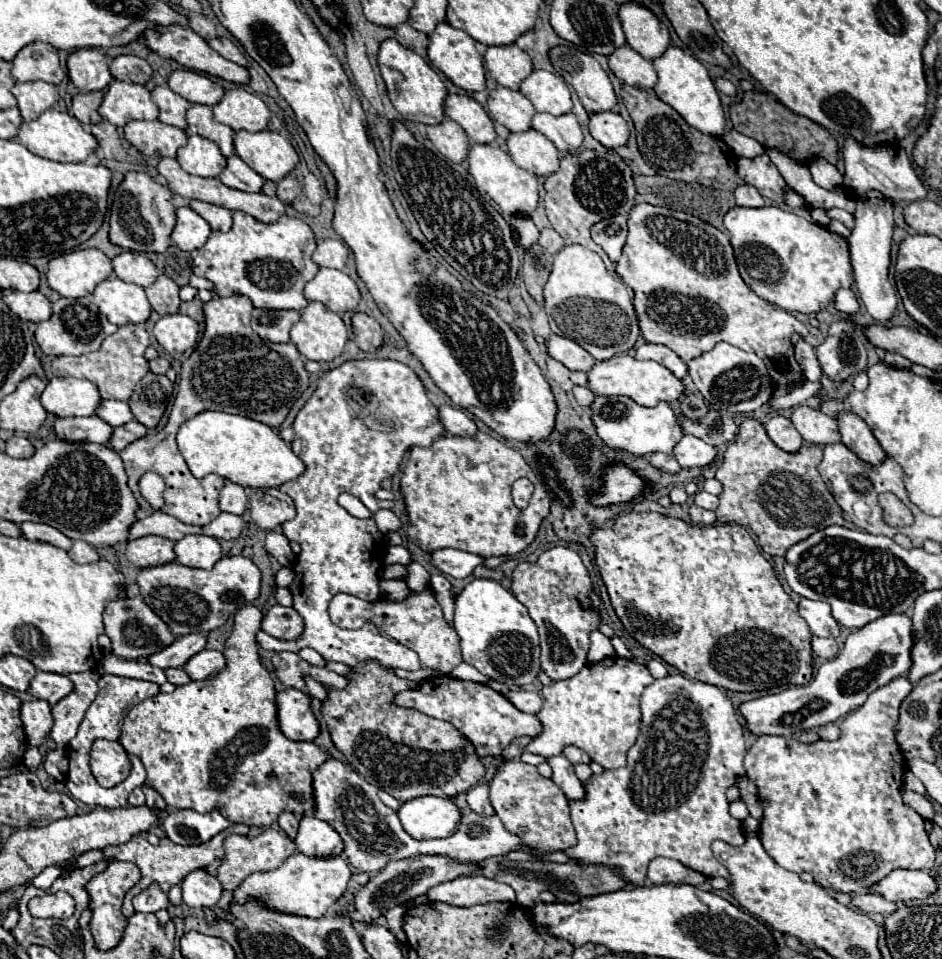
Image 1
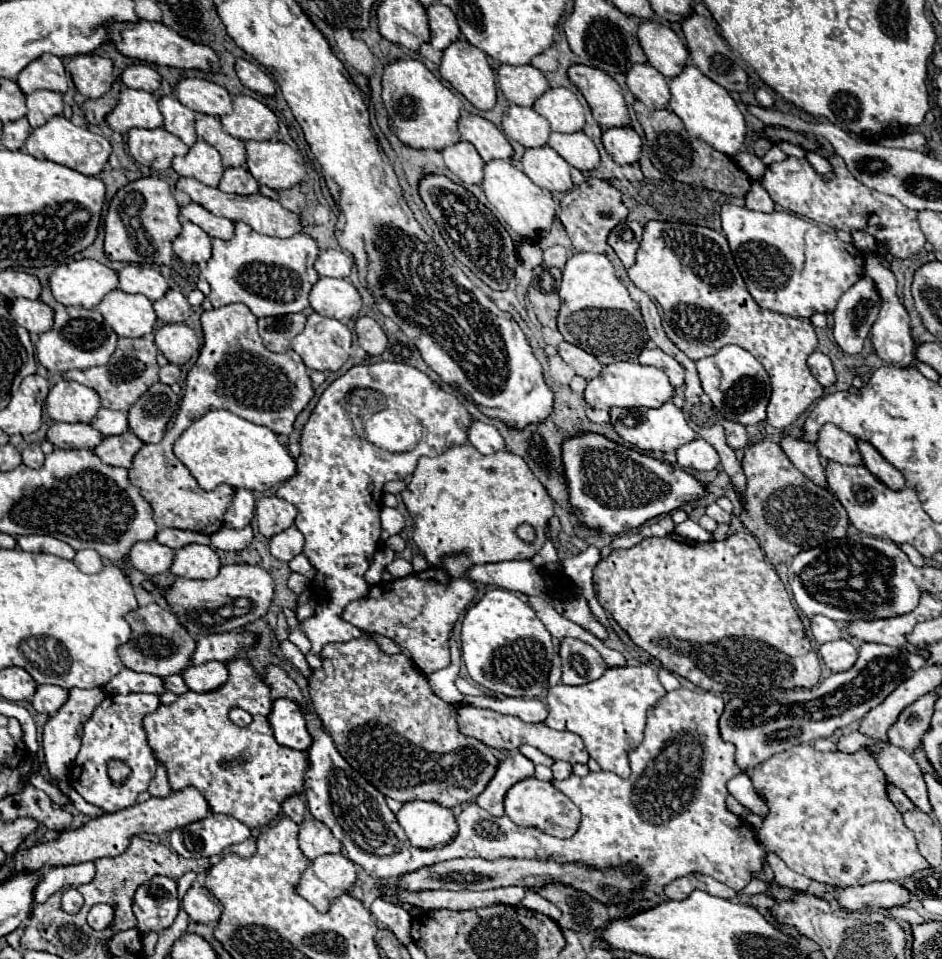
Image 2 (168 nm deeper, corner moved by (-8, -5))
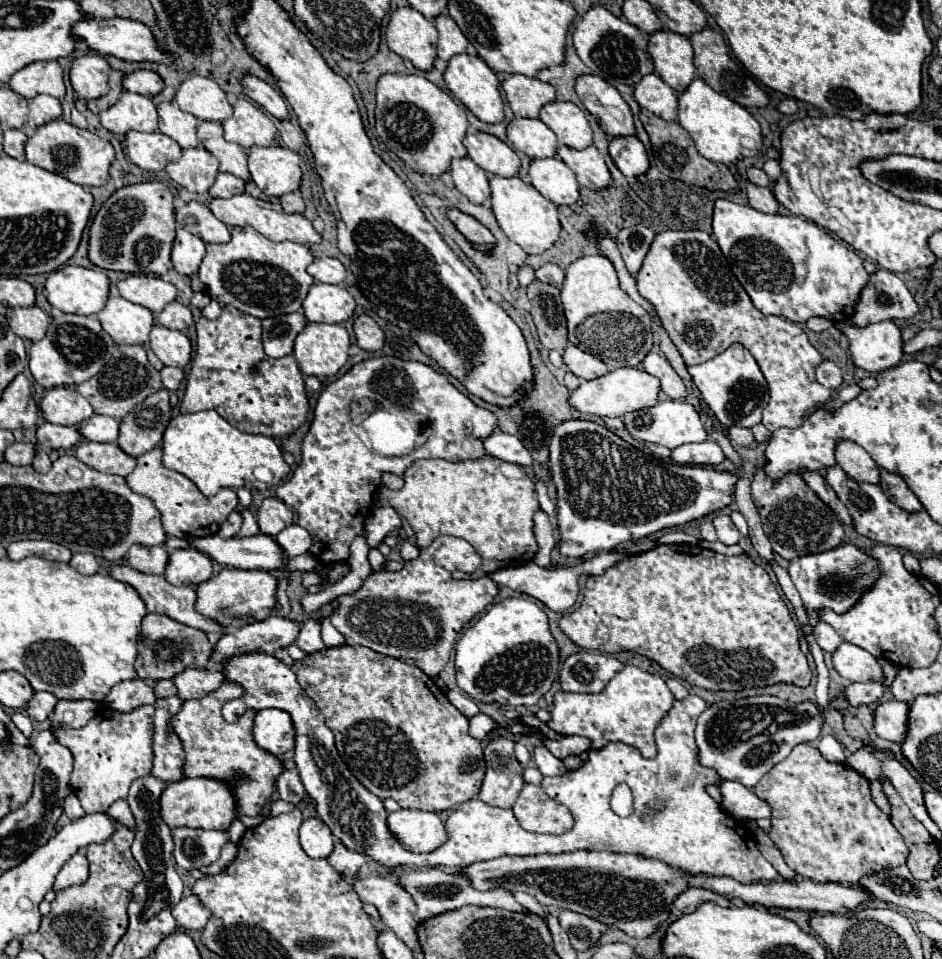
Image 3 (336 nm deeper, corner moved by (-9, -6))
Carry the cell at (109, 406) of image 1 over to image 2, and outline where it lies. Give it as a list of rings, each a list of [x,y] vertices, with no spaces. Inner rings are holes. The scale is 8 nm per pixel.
[[[100,409],[94,417],[94,421],[90,421],[90,425],[94,429],[98,429],[102,435],[122,435],[128,431],[128,419],[126,413],[118,413],[112,409]]]

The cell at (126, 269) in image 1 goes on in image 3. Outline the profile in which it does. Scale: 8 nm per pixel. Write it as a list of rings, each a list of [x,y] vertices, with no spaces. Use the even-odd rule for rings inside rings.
[[[129,274],[117,282],[117,290],[123,298],[149,308],[151,312],[161,312],[177,296],[177,288],[171,282],[149,274]]]

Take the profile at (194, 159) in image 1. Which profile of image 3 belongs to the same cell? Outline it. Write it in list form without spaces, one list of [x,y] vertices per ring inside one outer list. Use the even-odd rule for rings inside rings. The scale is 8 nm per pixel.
[[[199,144],[197,148],[183,150],[183,156],[177,162],[167,164],[165,170],[189,192],[207,192],[219,174],[219,162],[203,144]]]

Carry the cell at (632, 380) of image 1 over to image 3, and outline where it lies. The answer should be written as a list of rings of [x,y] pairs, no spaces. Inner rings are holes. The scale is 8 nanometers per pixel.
[[[615,368],[601,378],[583,380],[579,384],[579,388],[571,392],[569,404],[575,406],[579,412],[585,412],[585,414],[597,414],[601,418],[605,418],[605,416],[615,418],[615,416],[623,416],[627,412],[635,412],[635,410],[641,410],[641,408],[655,406],[657,400],[659,400],[659,392],[661,392],[659,378],[647,374],[645,370]]]

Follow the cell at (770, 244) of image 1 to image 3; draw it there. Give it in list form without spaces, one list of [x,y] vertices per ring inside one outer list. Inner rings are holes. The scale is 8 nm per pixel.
[[[717,200],[713,234],[733,274],[763,314],[781,316],[797,324],[811,316],[843,322],[851,318],[859,292],[869,280],[863,260],[851,246],[799,216],[763,214],[751,206]]]

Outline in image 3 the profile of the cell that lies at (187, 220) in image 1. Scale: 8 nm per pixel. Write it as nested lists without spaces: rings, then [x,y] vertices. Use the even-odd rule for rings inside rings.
[[[179,228],[171,252],[173,268],[187,276],[197,274],[203,256],[205,256],[205,242],[199,236],[187,232],[185,228]]]

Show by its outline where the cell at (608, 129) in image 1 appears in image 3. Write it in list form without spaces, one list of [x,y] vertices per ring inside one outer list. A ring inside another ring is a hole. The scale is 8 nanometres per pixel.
[[[619,136],[609,140],[609,154],[615,166],[625,176],[645,174],[649,168],[649,158],[643,142],[637,136]]]

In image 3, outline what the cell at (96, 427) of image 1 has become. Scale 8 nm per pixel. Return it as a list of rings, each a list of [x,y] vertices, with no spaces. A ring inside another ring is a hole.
[[[45,422],[43,426],[37,428],[39,444],[45,446],[45,448],[53,448],[53,450],[75,448],[81,442],[81,438],[83,436],[73,426],[57,426],[57,424]]]

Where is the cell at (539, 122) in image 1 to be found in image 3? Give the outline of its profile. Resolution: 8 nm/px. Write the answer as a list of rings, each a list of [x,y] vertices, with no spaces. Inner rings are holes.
[[[559,146],[557,156],[575,172],[577,182],[589,190],[601,190],[611,184],[611,174],[599,150],[587,146],[587,150],[571,150],[569,146]]]

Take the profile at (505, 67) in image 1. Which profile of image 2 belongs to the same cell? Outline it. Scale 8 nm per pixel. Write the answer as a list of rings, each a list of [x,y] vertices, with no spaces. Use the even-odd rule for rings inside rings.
[[[502,65],[498,69],[498,83],[506,99],[520,107],[532,107],[534,101],[550,89],[544,73],[532,65]]]

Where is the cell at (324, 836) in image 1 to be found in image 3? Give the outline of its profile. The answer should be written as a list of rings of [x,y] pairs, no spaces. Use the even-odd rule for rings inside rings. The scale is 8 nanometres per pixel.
[[[309,818],[299,828],[301,848],[311,858],[327,858],[333,852],[333,836],[321,818]]]

